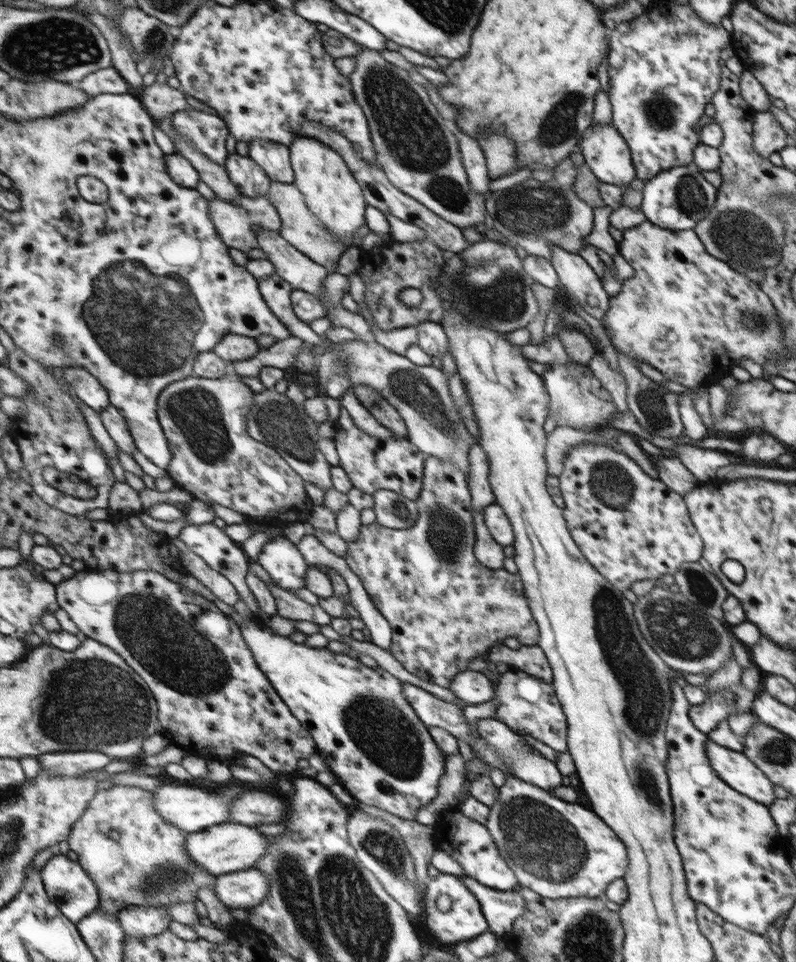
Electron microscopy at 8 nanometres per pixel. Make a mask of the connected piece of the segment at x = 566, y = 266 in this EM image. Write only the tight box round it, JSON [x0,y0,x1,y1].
[551,244,609,324]

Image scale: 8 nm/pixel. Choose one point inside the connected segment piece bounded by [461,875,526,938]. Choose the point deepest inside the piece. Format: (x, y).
(501, 908)

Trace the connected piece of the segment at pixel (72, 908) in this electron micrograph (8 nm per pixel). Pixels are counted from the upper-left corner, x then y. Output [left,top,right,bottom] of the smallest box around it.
[41,854,101,924]

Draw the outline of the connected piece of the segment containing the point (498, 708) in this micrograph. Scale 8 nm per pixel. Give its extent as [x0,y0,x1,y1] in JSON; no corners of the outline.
[463,670,568,753]

